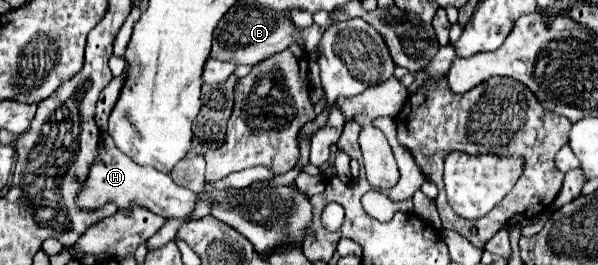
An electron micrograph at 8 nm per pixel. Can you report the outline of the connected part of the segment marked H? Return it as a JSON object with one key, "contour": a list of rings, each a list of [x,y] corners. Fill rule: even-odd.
{"contour":[[[103,136],[97,164],[93,164],[93,170],[89,172],[87,184],[77,198],[77,204],[81,208],[93,210],[107,202],[115,202],[119,208],[125,208],[131,204],[141,204],[141,206],[149,208],[151,212],[163,216],[165,220],[173,220],[173,218],[181,220],[181,218],[191,218],[191,214],[197,206],[197,194],[187,188],[177,186],[169,174],[163,174],[149,166],[135,164],[133,160],[129,160],[129,156],[119,152],[119,148],[113,144],[113,140],[109,140],[109,136]]]}

